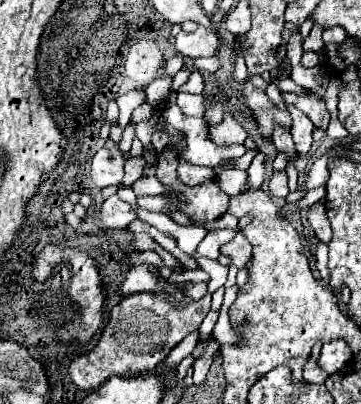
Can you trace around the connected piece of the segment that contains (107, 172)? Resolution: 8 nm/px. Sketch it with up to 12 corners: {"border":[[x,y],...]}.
{"border":[[102,148],[91,160],[91,177],[99,188],[124,177],[120,149]]}

